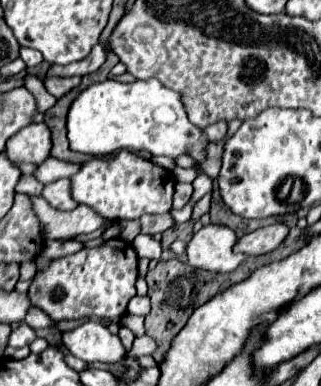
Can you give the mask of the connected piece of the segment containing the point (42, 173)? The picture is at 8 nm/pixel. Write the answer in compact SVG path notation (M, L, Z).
M47 158L41 166L37 166L33 176L41 184L49 184L49 182L55 182L55 180L61 180L61 178L71 178L73 172L77 172L77 168L79 168L77 164L61 164L61 160Z

